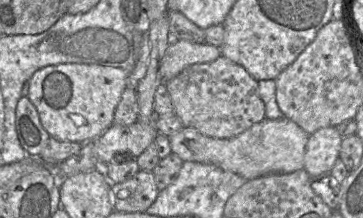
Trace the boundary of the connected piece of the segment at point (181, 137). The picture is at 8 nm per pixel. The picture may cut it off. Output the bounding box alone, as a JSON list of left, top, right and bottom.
[169,117,308,180]

